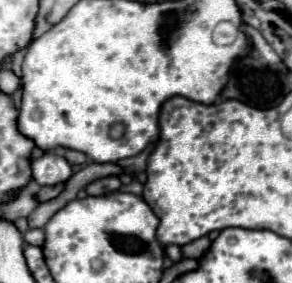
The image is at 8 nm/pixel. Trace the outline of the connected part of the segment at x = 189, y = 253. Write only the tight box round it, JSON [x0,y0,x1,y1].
[182,237,210,259]

